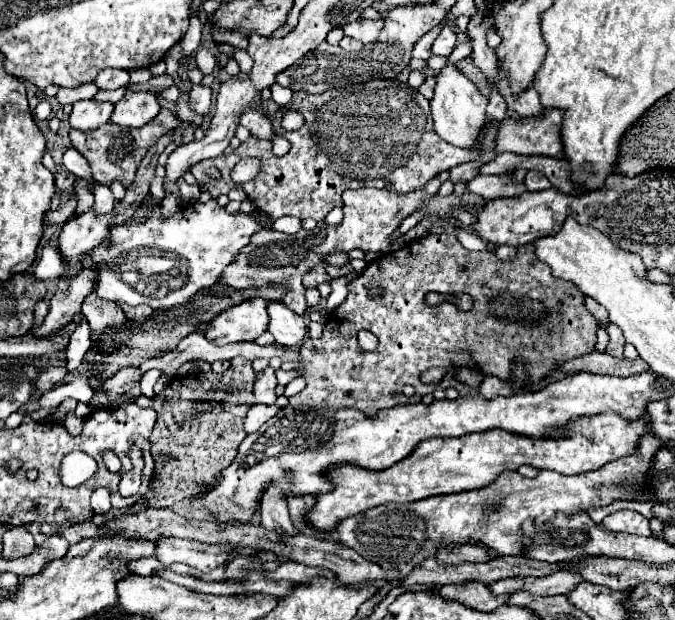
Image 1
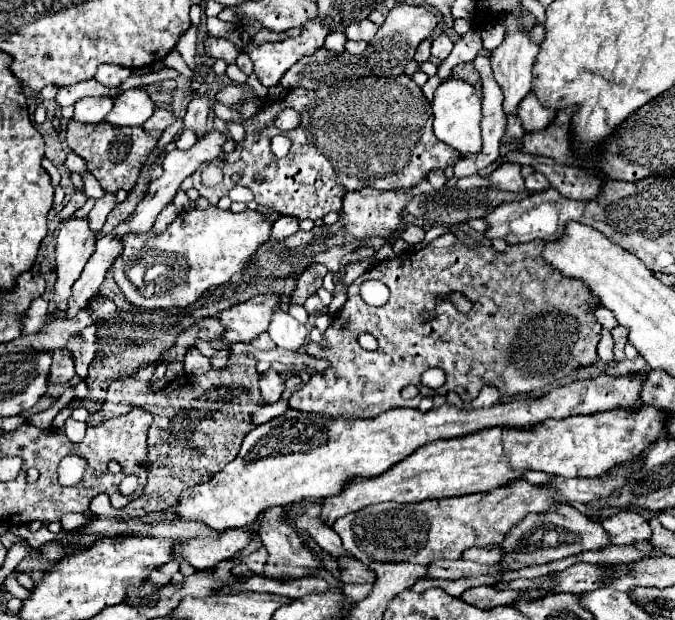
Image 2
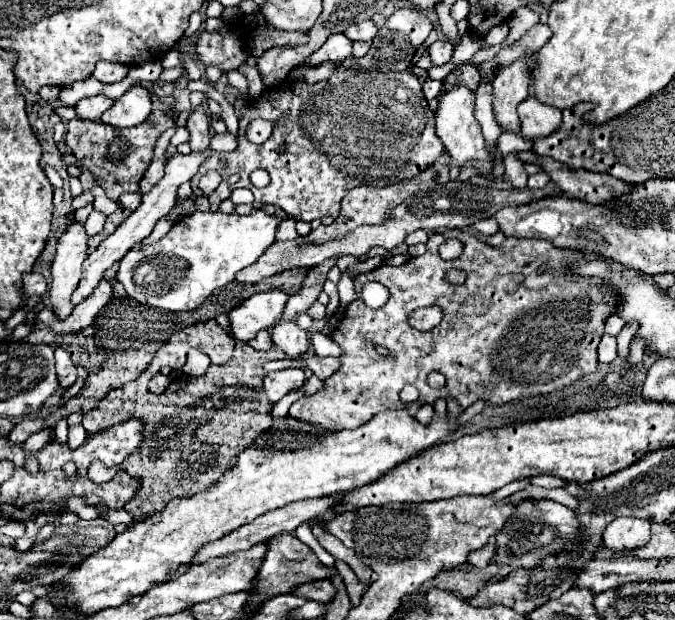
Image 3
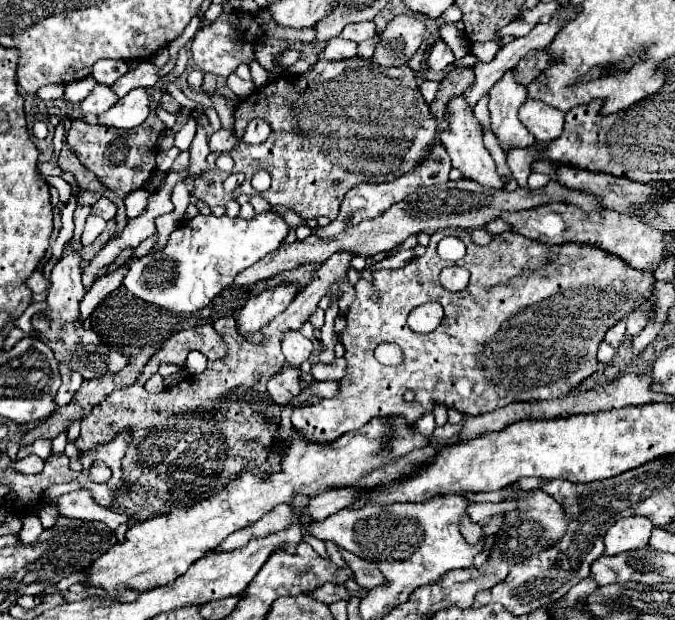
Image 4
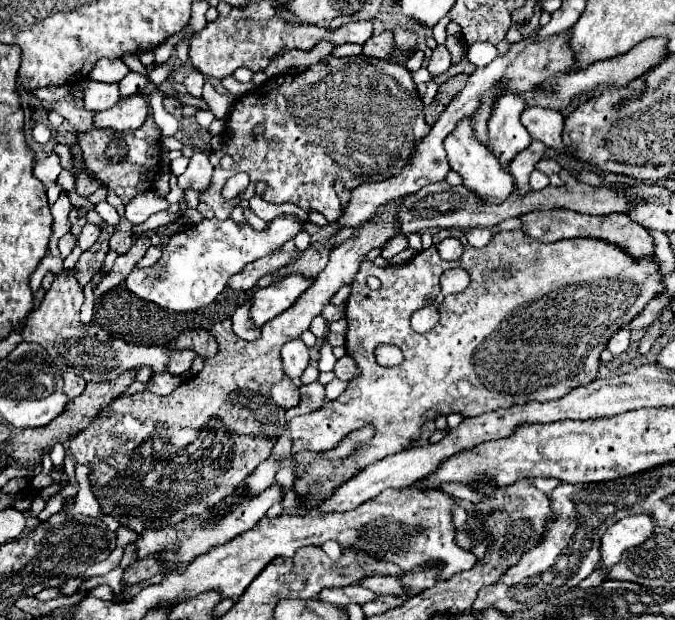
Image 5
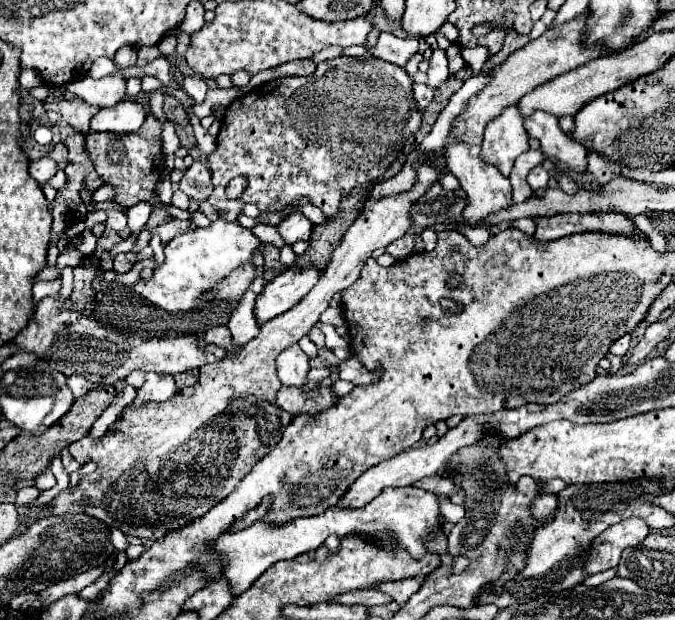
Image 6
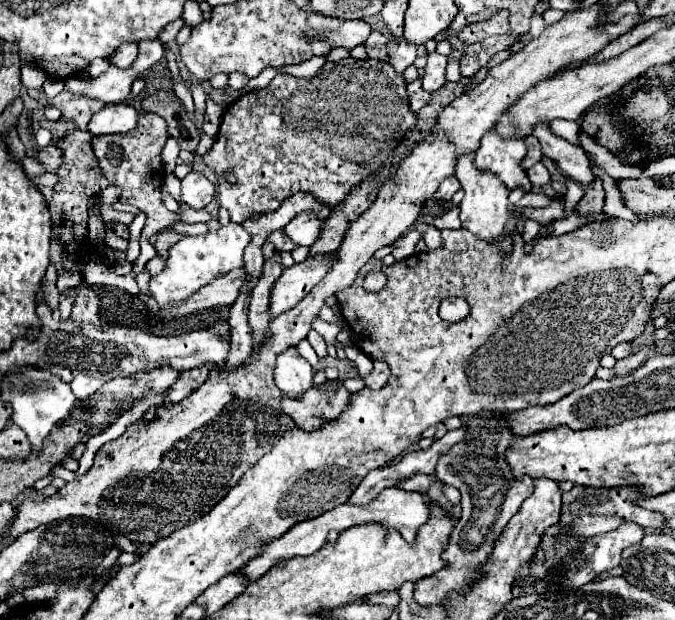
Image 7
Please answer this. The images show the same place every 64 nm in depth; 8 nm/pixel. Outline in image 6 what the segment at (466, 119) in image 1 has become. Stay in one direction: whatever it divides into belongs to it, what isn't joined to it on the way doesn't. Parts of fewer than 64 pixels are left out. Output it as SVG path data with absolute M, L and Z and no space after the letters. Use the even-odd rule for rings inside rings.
M456 142L448 146L446 150L448 170L460 180L460 186L466 190L468 208L464 208L464 224L466 226L482 226L476 224L476 220L484 220L484 216L490 216L492 212L498 212L498 208L508 208L512 204L512 186L510 179L504 177L494 166L484 164L480 160L480 146L468 146L464 142Z

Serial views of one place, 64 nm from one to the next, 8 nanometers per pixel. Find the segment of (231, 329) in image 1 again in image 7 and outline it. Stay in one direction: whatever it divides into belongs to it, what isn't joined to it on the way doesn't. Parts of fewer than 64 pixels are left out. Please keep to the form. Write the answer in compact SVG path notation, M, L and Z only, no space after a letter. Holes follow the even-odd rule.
M338 252L330 256L314 256L290 268L284 268L282 276L272 288L270 314L278 316L288 308L296 306L328 274L328 270L336 260L338 260Z

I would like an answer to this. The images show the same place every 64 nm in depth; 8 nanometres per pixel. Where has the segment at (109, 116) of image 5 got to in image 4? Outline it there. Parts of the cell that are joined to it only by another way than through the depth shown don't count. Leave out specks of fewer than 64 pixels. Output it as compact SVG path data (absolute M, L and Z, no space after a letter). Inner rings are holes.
M136 88L124 98L120 98L110 110L98 116L102 126L112 126L120 130L132 130L140 126L150 114L150 98L144 88Z

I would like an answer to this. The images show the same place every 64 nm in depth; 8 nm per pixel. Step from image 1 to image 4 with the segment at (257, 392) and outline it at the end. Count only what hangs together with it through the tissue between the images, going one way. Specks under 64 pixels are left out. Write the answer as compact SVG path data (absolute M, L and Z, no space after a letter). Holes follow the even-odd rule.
M286 368L280 376L274 376L274 378L268 382L268 392L270 392L272 400L274 400L278 406L290 404L290 400L300 394L300 380L296 378L296 370Z

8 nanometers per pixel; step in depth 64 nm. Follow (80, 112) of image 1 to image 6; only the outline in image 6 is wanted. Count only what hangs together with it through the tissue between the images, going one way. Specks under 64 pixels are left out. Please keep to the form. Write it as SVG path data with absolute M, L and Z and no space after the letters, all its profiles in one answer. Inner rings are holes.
M114 72L112 76L104 76L100 80L84 76L80 80L74 80L72 84L64 84L64 88L88 104L108 108L124 100L126 78L120 76L120 72Z

